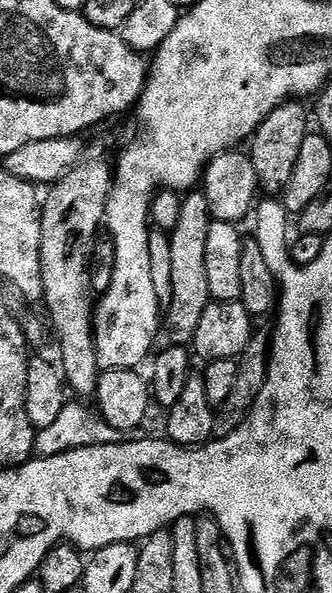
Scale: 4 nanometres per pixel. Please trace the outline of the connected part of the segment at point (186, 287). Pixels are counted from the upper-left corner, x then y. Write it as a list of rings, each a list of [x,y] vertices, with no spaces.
[[[191,192],[183,198],[177,228],[169,233],[173,248],[173,300],[165,307],[165,334],[177,346],[190,347],[194,343],[201,316],[213,301],[209,292],[209,276],[205,273],[205,247],[212,221],[207,197],[202,192]]]

